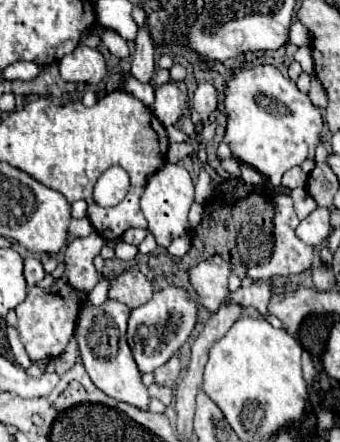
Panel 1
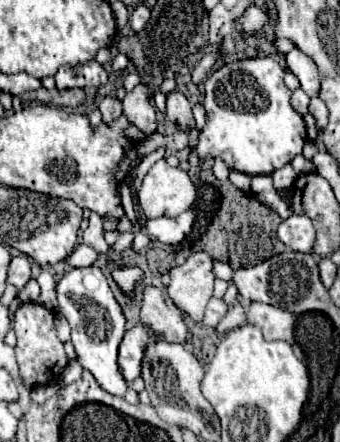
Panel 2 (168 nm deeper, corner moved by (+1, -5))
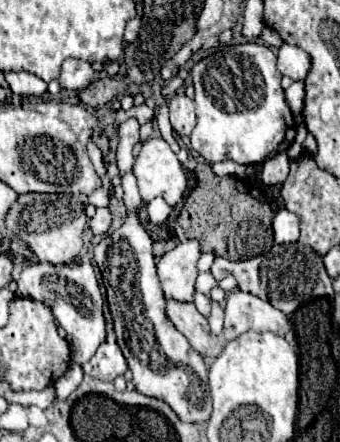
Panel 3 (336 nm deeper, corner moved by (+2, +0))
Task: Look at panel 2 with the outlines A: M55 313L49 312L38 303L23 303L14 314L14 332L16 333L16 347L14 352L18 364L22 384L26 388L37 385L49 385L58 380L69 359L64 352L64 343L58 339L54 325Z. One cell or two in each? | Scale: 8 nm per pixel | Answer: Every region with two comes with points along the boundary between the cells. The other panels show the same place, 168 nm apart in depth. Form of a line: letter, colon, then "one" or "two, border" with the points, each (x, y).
A: one

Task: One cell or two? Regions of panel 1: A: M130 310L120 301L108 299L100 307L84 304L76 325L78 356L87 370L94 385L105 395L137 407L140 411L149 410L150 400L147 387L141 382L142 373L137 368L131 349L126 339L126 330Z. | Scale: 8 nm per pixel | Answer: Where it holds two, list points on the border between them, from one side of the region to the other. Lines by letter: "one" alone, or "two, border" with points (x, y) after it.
A: one

